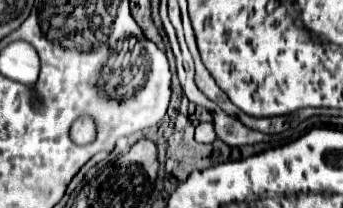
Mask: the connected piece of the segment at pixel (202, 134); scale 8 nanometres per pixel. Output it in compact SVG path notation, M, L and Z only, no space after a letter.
M200 123L196 127L196 141L198 143L214 143L218 137L216 137L216 131L214 131L214 125L212 123Z

